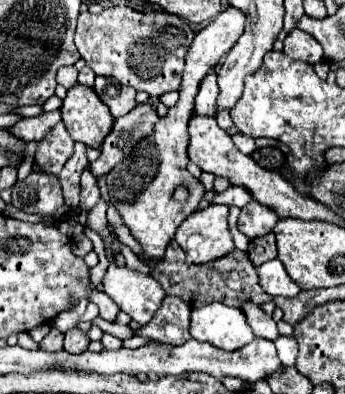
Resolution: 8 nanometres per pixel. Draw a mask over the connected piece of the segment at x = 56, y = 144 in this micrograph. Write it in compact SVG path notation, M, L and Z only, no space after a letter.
M58 122L46 134L46 138L38 142L34 166L38 166L40 170L46 170L50 174L58 174L62 170L62 166L66 164L66 160L72 156L72 152L74 152L74 140L70 138L66 126L62 122Z

